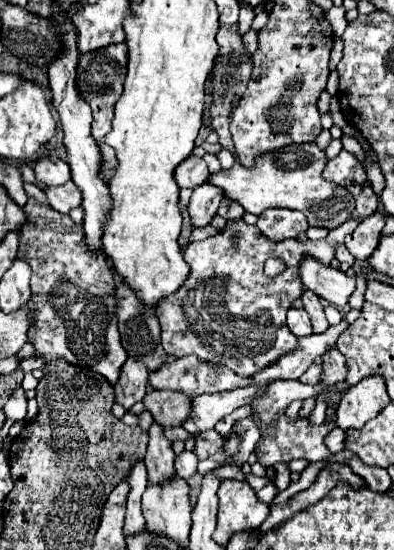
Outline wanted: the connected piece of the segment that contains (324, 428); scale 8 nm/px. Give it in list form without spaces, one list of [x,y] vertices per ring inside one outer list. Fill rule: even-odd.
[[[274,381],[266,387],[262,395],[258,395],[252,401],[252,411],[258,415],[258,421],[260,421],[260,441],[256,443],[256,449],[254,449],[260,465],[274,467],[276,463],[288,463],[292,459],[308,459],[312,463],[322,459],[332,459],[332,455],[324,445],[324,437],[330,433],[330,429],[336,427],[336,421],[314,425],[308,417],[302,417],[302,419],[286,417],[286,409],[292,401],[315,397],[325,390],[327,387],[320,383],[311,386],[300,381]]]

